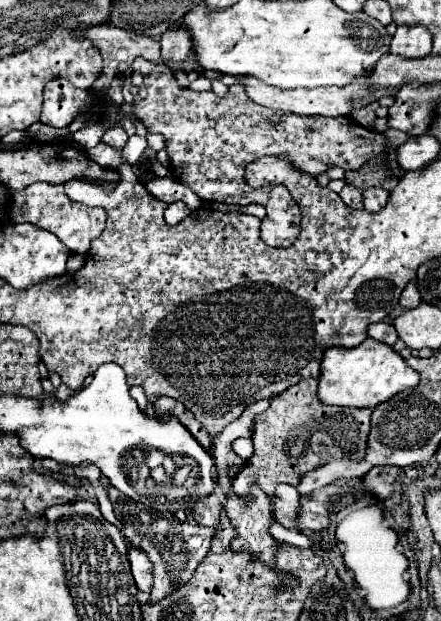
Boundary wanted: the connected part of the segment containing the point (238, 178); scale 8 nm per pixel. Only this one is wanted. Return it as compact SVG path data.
M137 59L133 69L143 73L147 89L147 97L135 103L135 115L139 115L147 131L165 135L165 151L171 157L175 177L205 201L263 205L267 215L261 221L261 239L271 247L291 247L295 243L301 211L284 185L261 187L259 191L247 187L243 173L251 161L263 155L289 155L295 167L317 177L333 165L345 171L359 169L387 145L381 133L355 125L349 117L305 117L259 107L247 99L241 83L231 85L229 93L219 99L213 91L197 93L179 87L165 65Z

